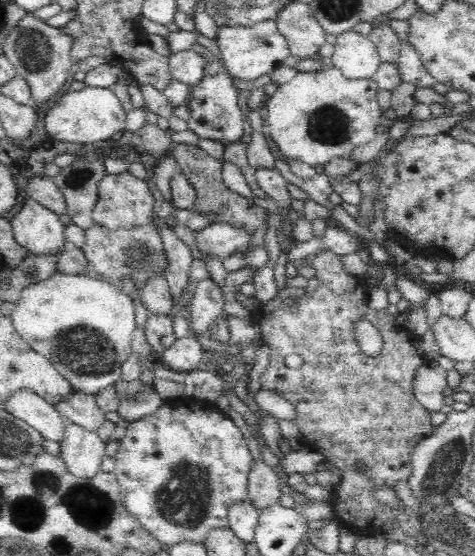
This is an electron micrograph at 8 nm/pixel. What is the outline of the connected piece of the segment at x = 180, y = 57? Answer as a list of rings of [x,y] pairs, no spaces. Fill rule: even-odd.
[[[193,49],[181,50],[168,57],[172,78],[183,84],[196,85],[205,71],[205,59]]]

